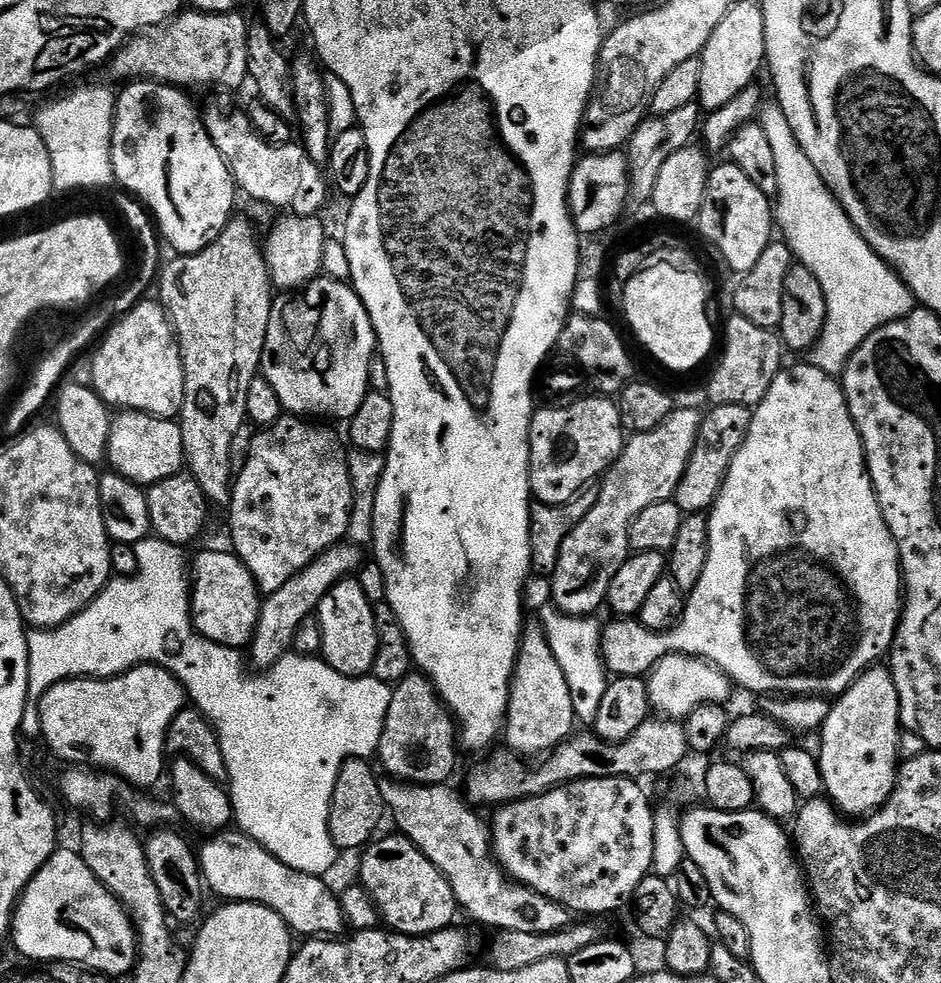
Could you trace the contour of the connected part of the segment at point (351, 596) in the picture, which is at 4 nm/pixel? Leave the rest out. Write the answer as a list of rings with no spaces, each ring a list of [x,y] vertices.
[[[356,578],[337,581],[336,585],[320,600],[318,609],[322,626],[322,659],[338,674],[347,676],[369,675],[374,666],[374,654],[378,654],[378,630],[376,610],[367,600]]]

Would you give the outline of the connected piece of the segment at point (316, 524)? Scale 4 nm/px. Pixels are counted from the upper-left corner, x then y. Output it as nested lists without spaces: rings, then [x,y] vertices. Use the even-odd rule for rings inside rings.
[[[284,414],[282,417],[275,422],[273,422],[268,427],[261,427],[259,431],[255,433],[252,437],[252,445],[250,446],[250,458],[246,458],[246,466],[242,466],[242,470],[240,472],[235,473],[234,476],[234,483],[232,485],[232,503],[230,507],[227,509],[228,512],[228,524],[232,527],[232,544],[231,547],[234,549],[237,556],[239,556],[240,560],[246,566],[246,570],[250,570],[250,574],[255,578],[257,586],[260,587],[261,593],[267,594],[273,592],[274,590],[280,589],[282,586],[286,586],[286,582],[290,578],[294,578],[294,574],[298,574],[298,570],[302,570],[306,567],[310,561],[314,558],[318,558],[322,553],[324,553],[327,548],[333,548],[334,545],[341,543],[348,535],[348,523],[350,522],[351,516],[351,508],[352,508],[352,488],[350,482],[350,472],[347,470],[347,458],[348,452],[346,448],[343,448],[340,445],[340,440],[338,437],[335,436],[334,433],[331,432],[328,428],[319,428],[319,423],[316,422],[309,422],[307,419],[301,418],[299,416],[293,416],[291,414]]]

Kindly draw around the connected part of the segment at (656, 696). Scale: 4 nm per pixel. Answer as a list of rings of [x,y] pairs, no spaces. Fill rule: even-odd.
[[[672,652],[655,665],[647,677],[650,708],[662,718],[683,721],[699,704],[727,705],[734,693],[734,685],[728,675],[699,656],[687,656]]]

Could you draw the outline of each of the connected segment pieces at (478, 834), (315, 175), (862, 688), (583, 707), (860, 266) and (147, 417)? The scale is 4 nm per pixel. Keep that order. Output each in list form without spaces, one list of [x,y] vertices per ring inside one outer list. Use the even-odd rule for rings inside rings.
[[[395,778],[385,779],[380,786],[380,793],[384,799],[384,807],[387,815],[390,817],[390,820],[392,816],[393,822],[396,823],[395,831],[399,833],[399,835],[404,836],[422,854],[426,854],[426,858],[430,858],[430,862],[434,862],[434,866],[438,866],[438,870],[445,876],[446,879],[448,879],[450,886],[454,890],[457,905],[459,905],[463,911],[465,908],[465,910],[468,911],[478,923],[485,924],[488,928],[496,928],[492,930],[499,930],[500,932],[521,932],[522,934],[554,934],[558,930],[565,928],[566,925],[573,923],[573,913],[569,912],[566,906],[562,906],[558,902],[554,902],[550,898],[546,898],[542,894],[538,894],[534,890],[530,890],[525,884],[519,884],[519,882],[512,879],[512,877],[500,867],[500,863],[496,861],[496,857],[492,854],[492,838],[490,835],[489,825],[485,823],[485,821],[484,824],[480,821],[480,816],[476,813],[479,811],[477,811],[473,805],[469,804],[467,799],[465,799],[459,791],[457,792],[458,793],[456,793],[455,790],[452,789],[452,786],[449,786],[448,784],[429,784],[425,786],[422,784],[401,782]]]
[[[212,108],[209,112],[205,111],[203,113],[204,125],[206,126],[206,130],[210,134],[210,138],[214,142],[214,146],[218,146],[218,150],[221,154],[223,154],[224,159],[228,161],[229,168],[232,169],[232,174],[236,178],[236,186],[237,189],[241,193],[244,192],[249,196],[252,200],[257,200],[260,204],[269,204],[272,208],[284,208],[280,210],[287,210],[291,215],[294,216],[320,216],[323,213],[323,208],[328,204],[328,192],[330,193],[330,180],[326,175],[325,169],[321,167],[321,165],[315,164],[310,158],[310,154],[304,147],[302,147],[299,143],[293,142],[291,144],[271,144],[270,142],[266,142],[262,137],[260,137],[257,132],[254,130],[254,126],[250,122],[250,118],[248,117],[247,111],[240,110],[240,112],[227,112],[224,108]]]
[[[873,666],[846,689],[829,707],[824,727],[818,733],[820,739],[820,777],[824,792],[836,811],[848,818],[867,818],[888,801],[892,787],[896,784],[898,757],[900,754],[900,703],[898,690],[894,686],[891,671],[884,666]]]
[[[548,604],[542,612],[540,623],[543,626],[546,634],[547,642],[554,652],[554,656],[558,661],[558,666],[561,666],[562,672],[566,677],[566,682],[569,683],[570,696],[574,703],[574,712],[579,723],[586,723],[588,726],[595,723],[598,714],[599,703],[602,702],[602,697],[608,689],[608,674],[604,667],[603,656],[600,654],[601,631],[600,622],[596,622],[595,617],[572,616],[567,615],[555,605]]]
[[[775,102],[765,103],[759,113],[758,123],[762,130],[766,130],[766,139],[774,150],[774,162],[778,169],[778,194],[774,197],[775,227],[793,257],[806,265],[814,278],[818,278],[818,282],[822,282],[822,294],[826,294],[826,326],[816,345],[808,349],[806,360],[818,370],[840,378],[858,346],[862,346],[862,342],[866,342],[874,330],[910,315],[916,311],[918,301],[903,278],[868,245],[854,222],[850,222],[836,195],[829,190],[826,182],[822,182],[818,170],[814,170],[814,162],[806,158],[798,138],[794,138],[794,130],[790,130],[790,122],[786,122],[786,114],[782,114],[780,105]]]
[[[121,411],[112,421],[110,430],[110,442],[108,443],[107,459],[113,464],[119,475],[125,476],[134,484],[151,486],[162,482],[166,478],[177,475],[185,467],[184,443],[182,442],[182,430],[175,419],[163,416],[151,416],[148,412]]]

